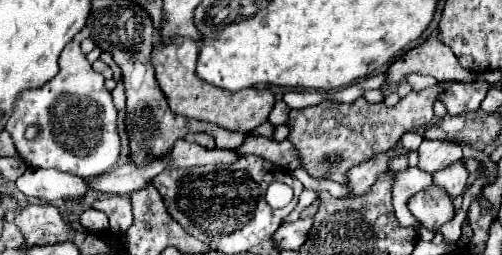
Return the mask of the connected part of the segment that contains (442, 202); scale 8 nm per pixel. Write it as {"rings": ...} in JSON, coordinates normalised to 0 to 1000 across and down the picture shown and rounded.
{"rings":[[[853,729],[841,753],[825,761],[813,784],[817,831],[853,894],[853,902],[876,902],[876,886],[904,847],[904,800],[888,745],[876,729]]]}

